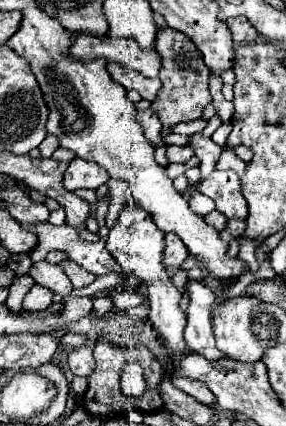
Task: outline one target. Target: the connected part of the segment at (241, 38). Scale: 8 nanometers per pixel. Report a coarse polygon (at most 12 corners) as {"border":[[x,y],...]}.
{"border":[[245,18],[227,20],[235,44],[253,44],[257,32]]}

